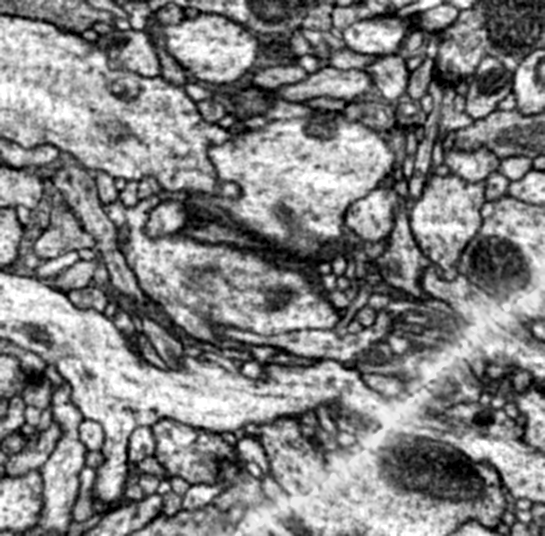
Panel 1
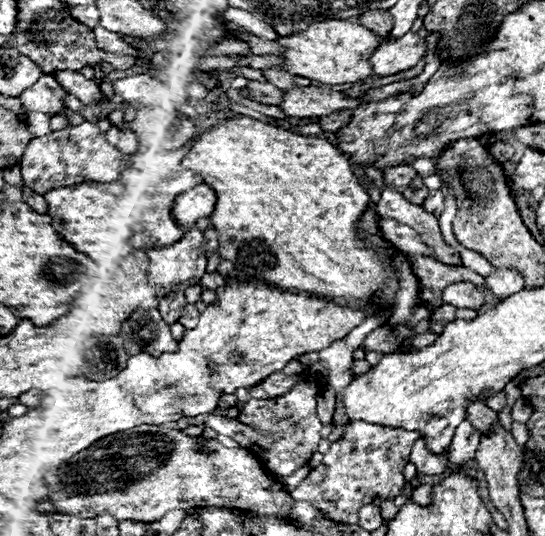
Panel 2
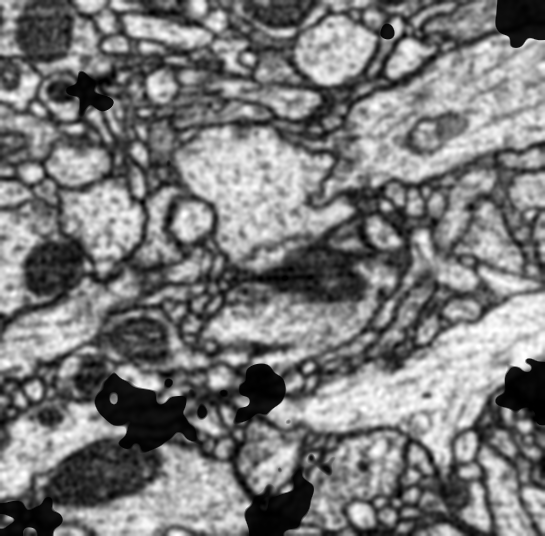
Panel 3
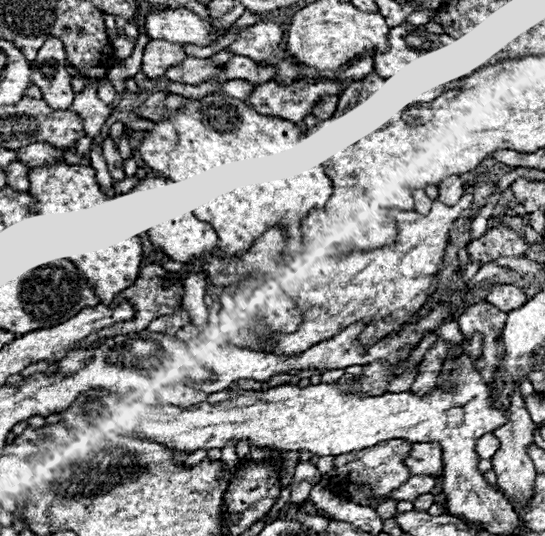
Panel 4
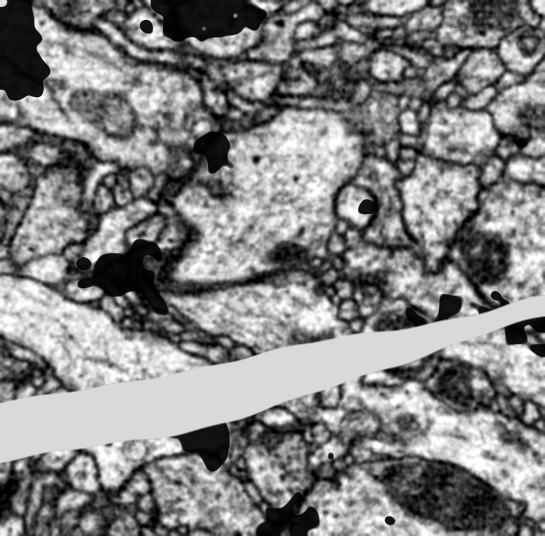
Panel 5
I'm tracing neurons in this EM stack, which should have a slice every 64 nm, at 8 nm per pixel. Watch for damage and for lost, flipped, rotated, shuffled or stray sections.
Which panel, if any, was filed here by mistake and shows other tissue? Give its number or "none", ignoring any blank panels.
none

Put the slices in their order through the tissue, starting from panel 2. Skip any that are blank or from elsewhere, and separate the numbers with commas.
2, 5, 3, 1, 4

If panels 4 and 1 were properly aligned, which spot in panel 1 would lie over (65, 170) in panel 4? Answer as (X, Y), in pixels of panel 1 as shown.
(458, 183)

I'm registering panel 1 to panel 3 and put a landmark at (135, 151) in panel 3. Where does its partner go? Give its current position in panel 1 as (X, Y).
(418, 147)

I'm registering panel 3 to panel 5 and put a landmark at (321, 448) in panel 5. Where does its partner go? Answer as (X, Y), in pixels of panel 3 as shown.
(227, 427)

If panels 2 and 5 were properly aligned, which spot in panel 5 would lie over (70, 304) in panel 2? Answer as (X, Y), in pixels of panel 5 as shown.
(478, 291)

